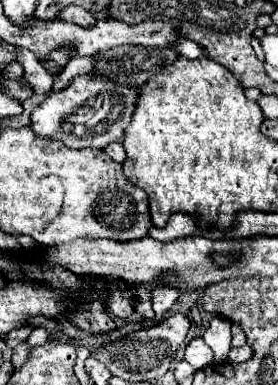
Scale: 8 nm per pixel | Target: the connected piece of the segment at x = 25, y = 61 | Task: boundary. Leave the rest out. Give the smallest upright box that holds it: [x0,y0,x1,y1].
[17,48,53,94]

